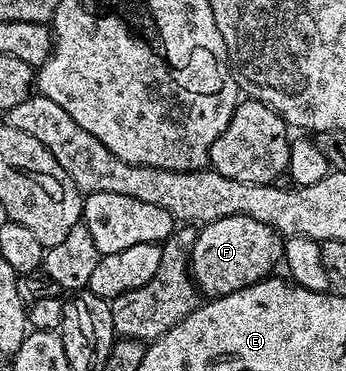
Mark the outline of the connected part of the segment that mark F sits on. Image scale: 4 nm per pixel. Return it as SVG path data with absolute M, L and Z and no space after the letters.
M228 216L219 218L215 222L204 225L198 231L197 241L193 247L193 258L191 261L191 275L193 283L197 285L206 297L216 298L226 296L232 292L243 290L255 282L266 279L273 267L282 263L285 254L285 240L281 233L276 232L267 222L259 222L255 218L246 216Z

